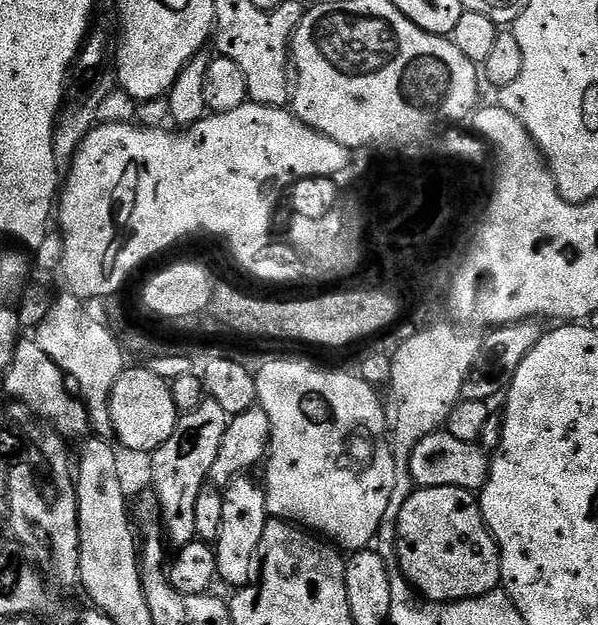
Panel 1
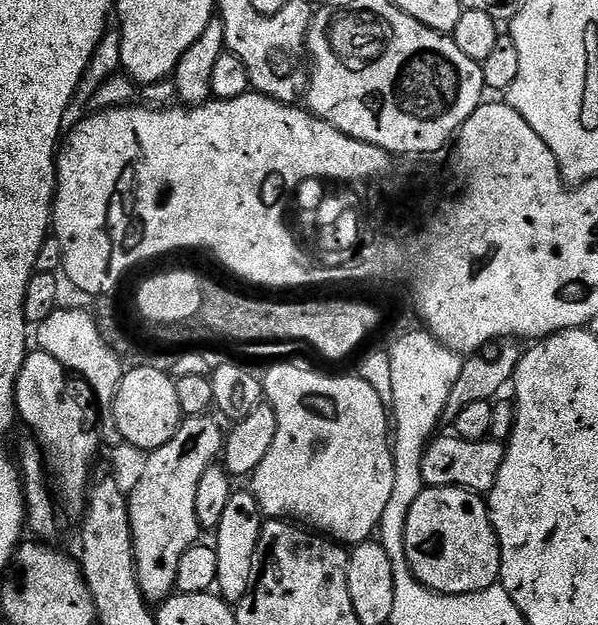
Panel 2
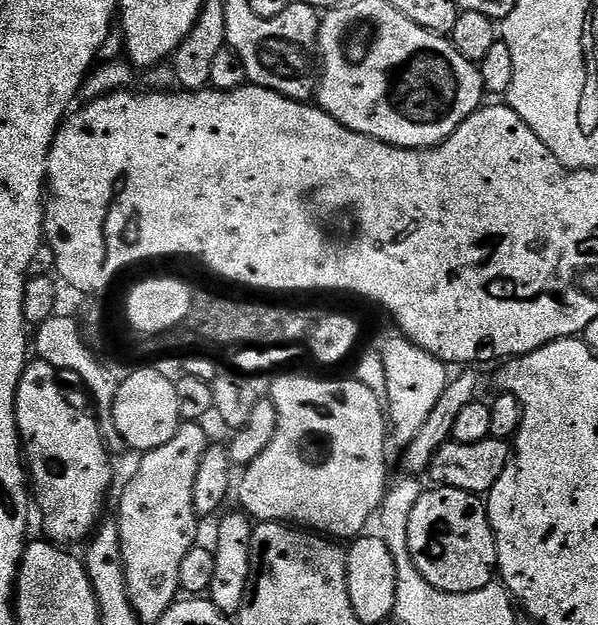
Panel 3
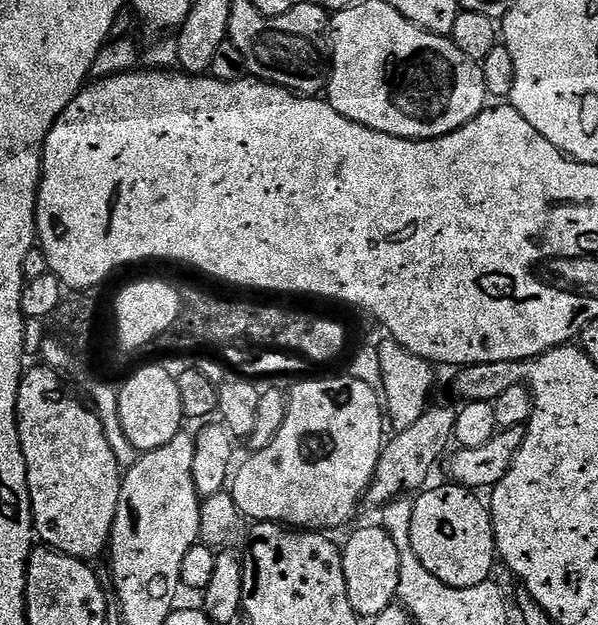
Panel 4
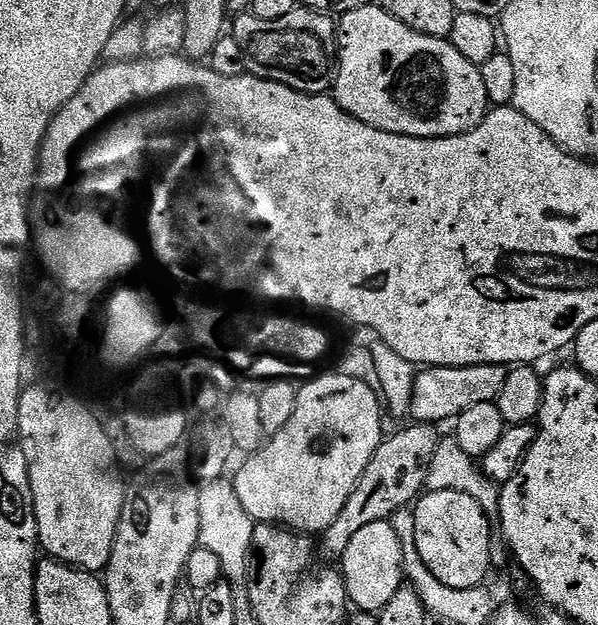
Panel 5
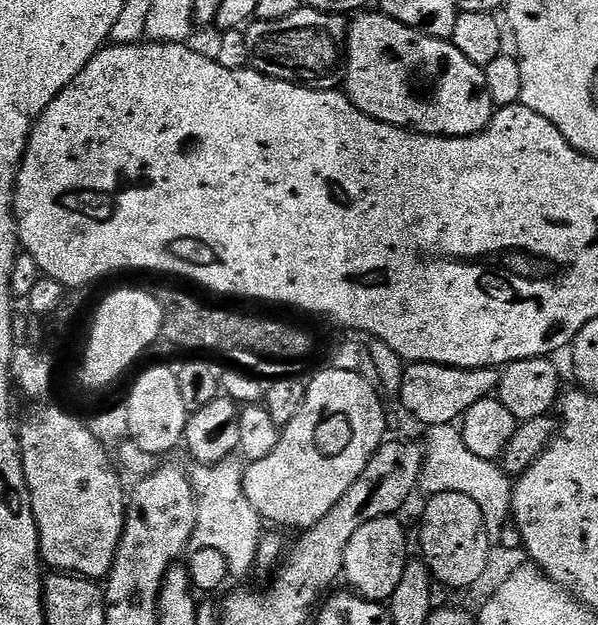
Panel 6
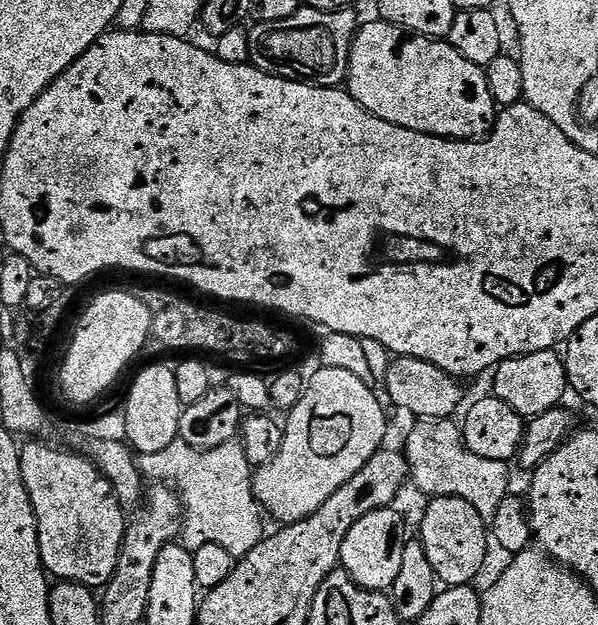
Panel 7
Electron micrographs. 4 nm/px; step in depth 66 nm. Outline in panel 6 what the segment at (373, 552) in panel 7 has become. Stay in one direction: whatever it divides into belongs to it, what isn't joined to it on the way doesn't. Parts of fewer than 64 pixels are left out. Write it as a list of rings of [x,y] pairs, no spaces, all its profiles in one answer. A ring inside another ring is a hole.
[[[399,515],[374,518],[374,522],[366,522],[366,526],[354,530],[350,546],[346,546],[343,579],[348,580],[347,587],[356,595],[367,600],[387,602],[391,600],[394,590],[398,590],[398,581],[402,579],[410,559],[408,532],[400,519]]]

